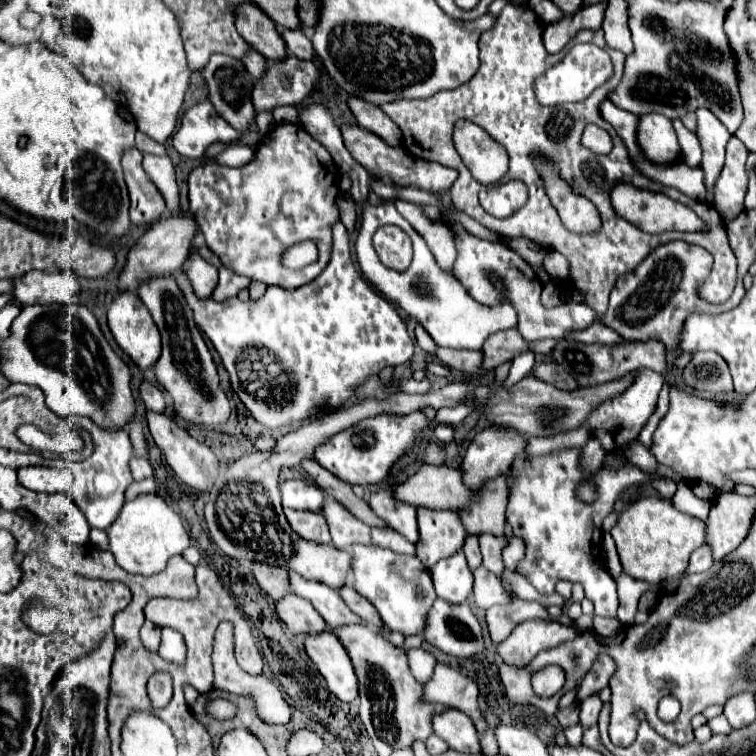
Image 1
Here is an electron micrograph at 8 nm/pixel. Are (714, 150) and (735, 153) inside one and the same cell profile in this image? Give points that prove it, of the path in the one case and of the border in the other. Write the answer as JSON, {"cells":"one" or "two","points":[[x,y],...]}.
{"cells":"two","points":[[713,204],[715,184],[717,178],[720,176],[721,170],[723,169],[725,162],[726,145],[730,138],[733,136]]}

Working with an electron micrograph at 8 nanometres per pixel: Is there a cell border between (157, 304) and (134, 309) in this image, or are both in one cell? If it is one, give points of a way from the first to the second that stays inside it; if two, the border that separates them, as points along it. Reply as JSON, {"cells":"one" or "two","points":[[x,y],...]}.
{"cells":"two","points":[[137,290],[140,299],[152,314],[161,335],[161,355],[153,368]]}

